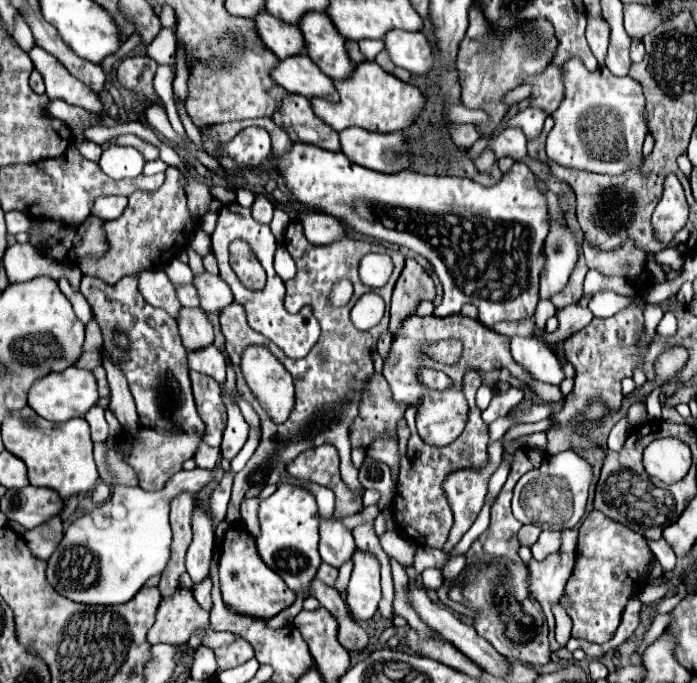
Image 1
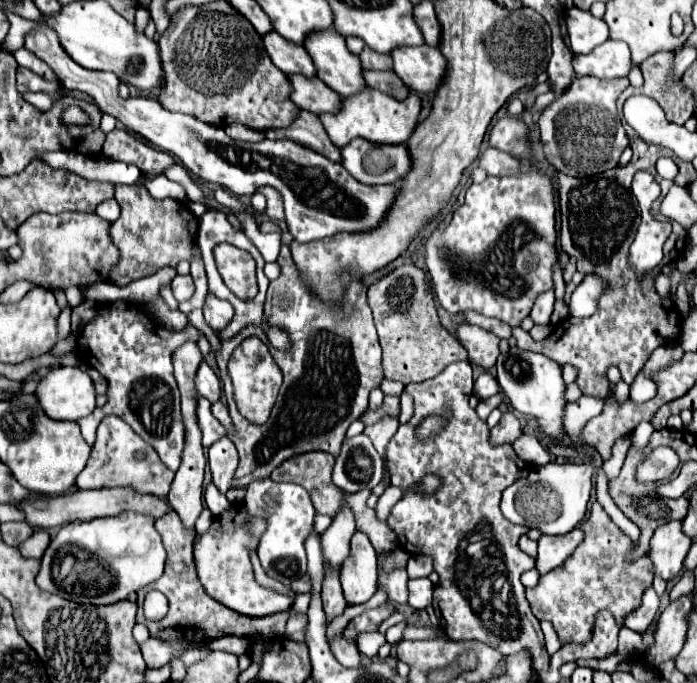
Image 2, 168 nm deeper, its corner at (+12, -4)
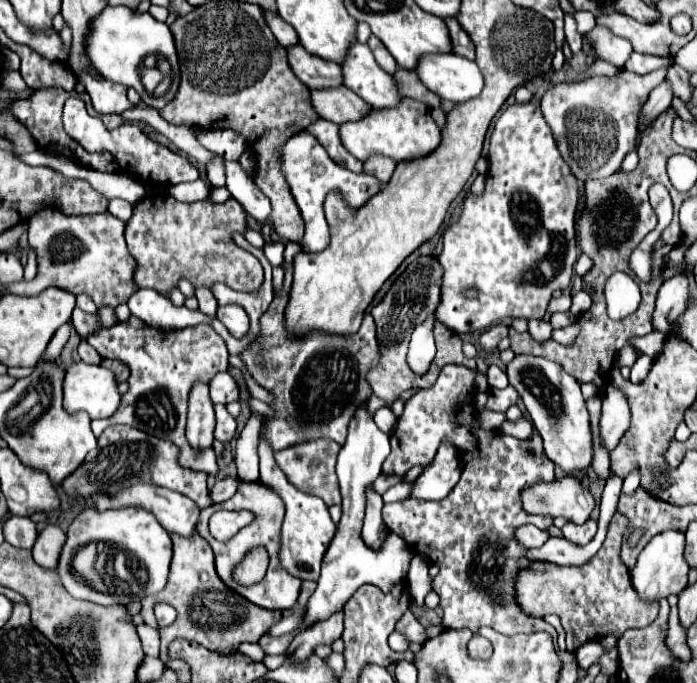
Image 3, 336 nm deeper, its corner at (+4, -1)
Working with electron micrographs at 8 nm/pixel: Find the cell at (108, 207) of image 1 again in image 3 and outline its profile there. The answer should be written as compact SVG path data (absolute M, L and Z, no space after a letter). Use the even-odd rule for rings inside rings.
M110 199L110 205L108 205L108 211L122 219L122 221L128 221L132 217L132 203L124 201L124 199Z

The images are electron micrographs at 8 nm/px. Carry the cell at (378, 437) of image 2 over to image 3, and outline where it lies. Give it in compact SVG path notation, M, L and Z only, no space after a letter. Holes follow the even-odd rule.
M420 257L416 263L410 263L406 267L406 271L392 283L392 287L388 289L384 299L370 311L374 321L376 321L376 327L378 327L382 359L380 359L380 365L376 369L372 369L372 373L368 373L368 381L372 385L374 395L384 399L388 407L392 407L392 403L410 387L414 387L414 389L432 387L436 383L436 377L440 375L440 369L444 365L448 365L448 363L456 363L456 365L470 363L470 369L476 367L476 361L468 359L464 355L460 336L448 329L446 325L442 325L440 321L434 323L435 342L436 347L438 347L438 353L436 353L434 361L430 363L430 369L424 375L416 375L408 367L406 353L408 353L410 335L416 329L416 325L424 323L424 319L428 319L430 315L436 313L436 309L440 305L440 285L442 285L442 269L440 269L438 259L434 259L434 257Z

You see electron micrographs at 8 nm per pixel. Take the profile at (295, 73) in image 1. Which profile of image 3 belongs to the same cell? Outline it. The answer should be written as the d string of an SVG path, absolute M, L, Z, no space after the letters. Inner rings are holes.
M340 85L330 89L312 89L312 107L314 111L332 123L346 123L346 121L358 121L362 119L370 107L366 101L362 101L352 89Z

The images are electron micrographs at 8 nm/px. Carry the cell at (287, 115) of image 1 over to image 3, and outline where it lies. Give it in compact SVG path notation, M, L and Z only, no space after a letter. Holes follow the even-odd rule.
M318 119L314 121L308 129L306 129L310 135L314 135L320 145L328 151L328 155L338 163L338 165L344 165L346 169L354 171L354 173L362 173L362 163L352 157L340 143L340 137L338 137L338 125L332 123L332 121L326 121L326 119Z

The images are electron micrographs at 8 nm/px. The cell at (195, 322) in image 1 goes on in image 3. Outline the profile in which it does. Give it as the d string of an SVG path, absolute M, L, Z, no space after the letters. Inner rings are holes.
M196 381L190 399L188 399L188 425L186 439L196 451L204 451L212 447L214 433L214 407L208 395L208 385L204 381Z

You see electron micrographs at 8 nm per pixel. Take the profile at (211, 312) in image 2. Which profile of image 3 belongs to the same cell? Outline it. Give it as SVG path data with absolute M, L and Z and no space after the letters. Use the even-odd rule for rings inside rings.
M220 305L216 311L216 317L226 325L226 329L234 335L234 337L244 337L244 333L248 331L248 315L244 313L244 309L240 305Z

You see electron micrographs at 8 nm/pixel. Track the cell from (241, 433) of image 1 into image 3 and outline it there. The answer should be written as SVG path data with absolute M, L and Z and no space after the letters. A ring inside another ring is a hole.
M226 477L220 483L214 483L214 489L210 491L210 497L214 503L222 503L230 499L238 489L238 477Z

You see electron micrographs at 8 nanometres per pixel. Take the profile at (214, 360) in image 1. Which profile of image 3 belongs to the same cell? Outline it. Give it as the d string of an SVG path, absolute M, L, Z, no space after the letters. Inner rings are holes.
M224 371L224 373L216 373L210 381L210 397L214 403L232 403L238 401L240 389L236 385L236 381Z

